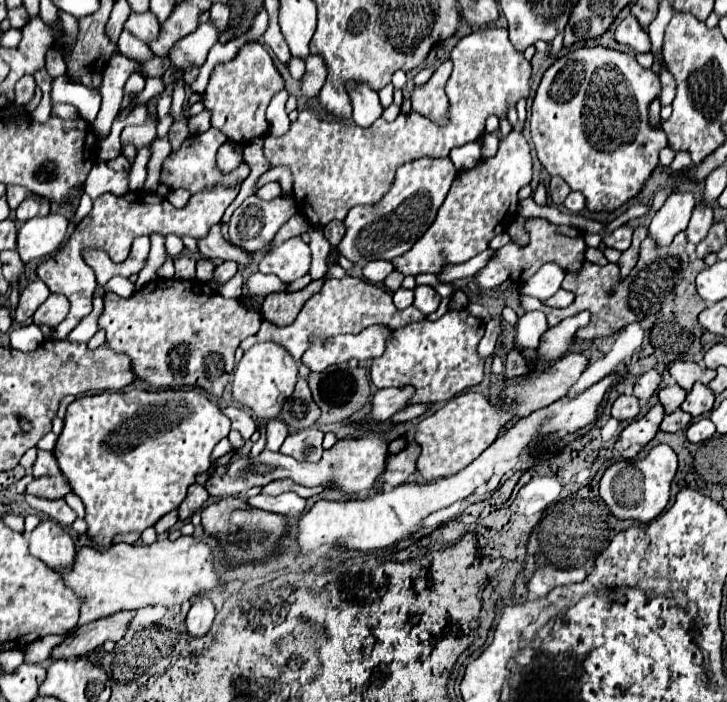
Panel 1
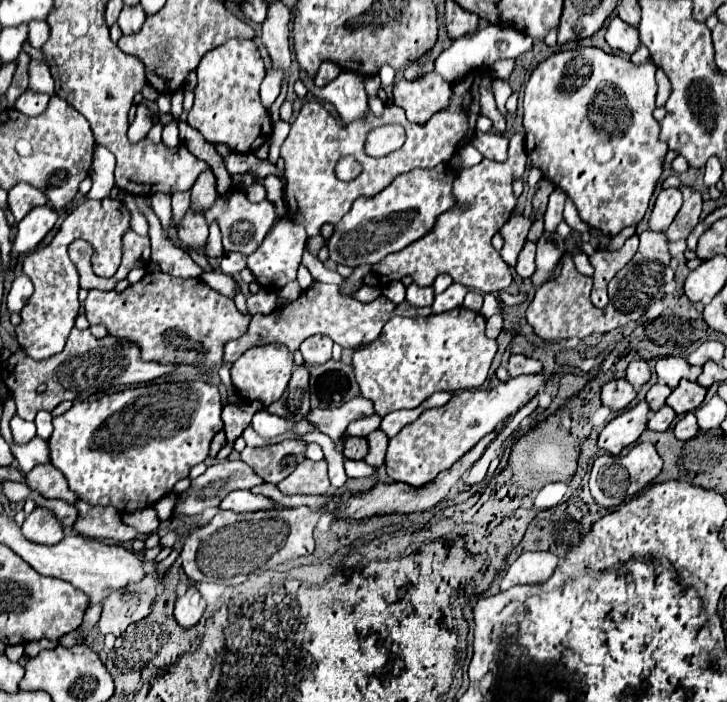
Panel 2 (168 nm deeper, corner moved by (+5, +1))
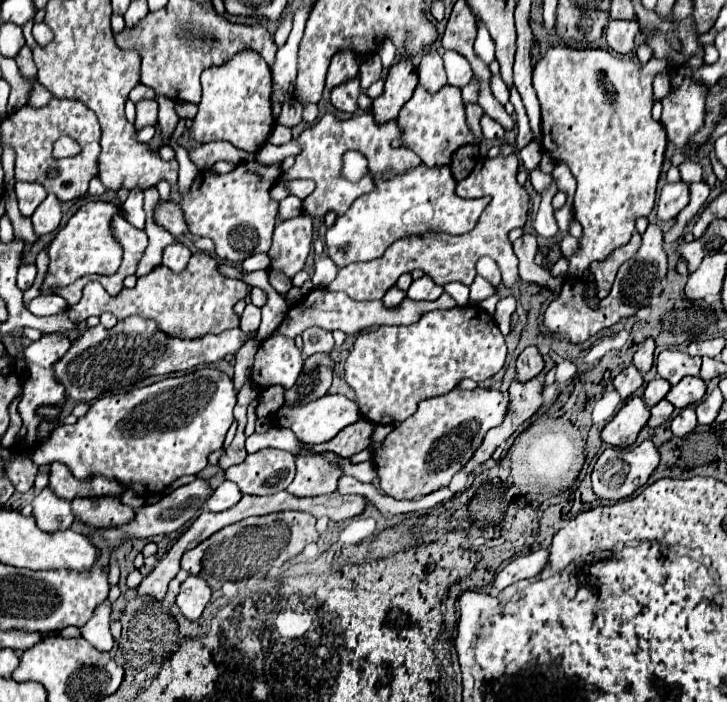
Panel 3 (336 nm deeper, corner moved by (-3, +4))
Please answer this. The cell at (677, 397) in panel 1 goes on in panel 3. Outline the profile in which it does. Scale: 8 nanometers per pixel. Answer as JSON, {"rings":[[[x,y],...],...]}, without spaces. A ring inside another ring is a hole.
{"rings":[[[656,378],[650,384],[646,384],[646,390],[644,390],[644,402],[646,402],[646,406],[648,408],[656,406],[656,402],[660,402],[660,400],[666,398],[666,394],[668,394],[670,388],[672,386],[668,382],[664,382],[664,378]]]}

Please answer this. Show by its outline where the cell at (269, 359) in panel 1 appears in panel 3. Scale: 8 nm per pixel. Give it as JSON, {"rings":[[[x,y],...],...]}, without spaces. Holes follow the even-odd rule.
{"rings":[[[284,336],[266,338],[254,358],[252,382],[258,388],[268,388],[280,384],[284,390],[294,386],[302,370],[302,354],[296,348],[294,340]]]}

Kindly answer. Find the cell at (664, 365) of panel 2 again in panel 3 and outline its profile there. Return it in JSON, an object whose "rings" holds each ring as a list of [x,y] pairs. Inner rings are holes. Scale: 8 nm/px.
{"rings":[[[662,350],[656,362],[658,376],[670,384],[678,384],[684,376],[698,376],[702,358],[690,358],[680,350]]]}

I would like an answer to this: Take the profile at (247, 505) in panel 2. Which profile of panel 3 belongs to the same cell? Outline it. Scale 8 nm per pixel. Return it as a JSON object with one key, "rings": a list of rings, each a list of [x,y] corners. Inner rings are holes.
{"rings":[[[226,480],[226,482],[222,482],[222,484],[214,490],[214,494],[210,496],[210,500],[208,500],[208,510],[212,510],[212,512],[228,510],[228,508],[232,508],[236,502],[240,502],[242,496],[244,496],[244,494],[240,494],[240,490],[236,488],[236,484]]]}

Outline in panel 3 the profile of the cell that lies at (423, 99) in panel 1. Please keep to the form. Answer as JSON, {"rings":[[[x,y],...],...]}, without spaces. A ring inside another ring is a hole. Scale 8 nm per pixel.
{"rings":[[[416,86],[412,98],[400,108],[398,122],[404,128],[404,138],[394,140],[392,146],[400,146],[402,142],[412,148],[426,166],[444,166],[450,162],[450,156],[464,144],[476,142],[472,132],[466,126],[464,102],[460,96],[460,88],[456,86],[442,86],[438,92],[430,94],[422,86]]]}

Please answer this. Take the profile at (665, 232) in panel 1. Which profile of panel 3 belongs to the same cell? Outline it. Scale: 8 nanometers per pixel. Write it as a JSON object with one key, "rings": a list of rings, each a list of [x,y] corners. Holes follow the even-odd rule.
{"rings":[[[676,182],[676,184],[666,184],[660,192],[658,208],[656,214],[660,220],[672,220],[680,210],[688,204],[688,184],[686,182]]]}

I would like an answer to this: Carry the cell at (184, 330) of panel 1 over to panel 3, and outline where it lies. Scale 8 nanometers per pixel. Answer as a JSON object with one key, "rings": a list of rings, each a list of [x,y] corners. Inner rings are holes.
{"rings":[[[196,252],[192,254],[184,274],[174,274],[166,266],[156,266],[150,274],[140,276],[134,288],[124,288],[116,296],[110,296],[99,282],[90,282],[84,286],[82,300],[68,310],[68,318],[72,322],[84,322],[86,318],[100,316],[104,312],[114,314],[118,320],[140,316],[154,320],[164,334],[182,340],[194,340],[204,334],[220,334],[228,328],[238,328],[240,318],[234,312],[234,304],[240,298],[246,298],[248,286],[242,280],[218,274],[216,266],[218,262],[214,256]]]}

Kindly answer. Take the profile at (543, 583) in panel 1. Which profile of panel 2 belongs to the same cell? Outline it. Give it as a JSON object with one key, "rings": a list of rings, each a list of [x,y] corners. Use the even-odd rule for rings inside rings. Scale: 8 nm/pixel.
{"rings":[[[526,551],[522,553],[504,573],[500,589],[514,585],[534,585],[546,581],[558,565],[558,557],[548,551]]]}

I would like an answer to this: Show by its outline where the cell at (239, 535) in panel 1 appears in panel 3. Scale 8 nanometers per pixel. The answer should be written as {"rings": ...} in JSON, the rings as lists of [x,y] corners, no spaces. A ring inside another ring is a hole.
{"rings":[[[276,512],[266,516],[250,516],[218,530],[216,534],[200,542],[196,548],[188,550],[182,556],[180,565],[194,576],[202,576],[212,590],[220,590],[226,582],[250,578],[264,580],[272,568],[283,567],[288,570],[285,564],[289,565],[290,558],[316,540],[316,518],[306,512]]]}

